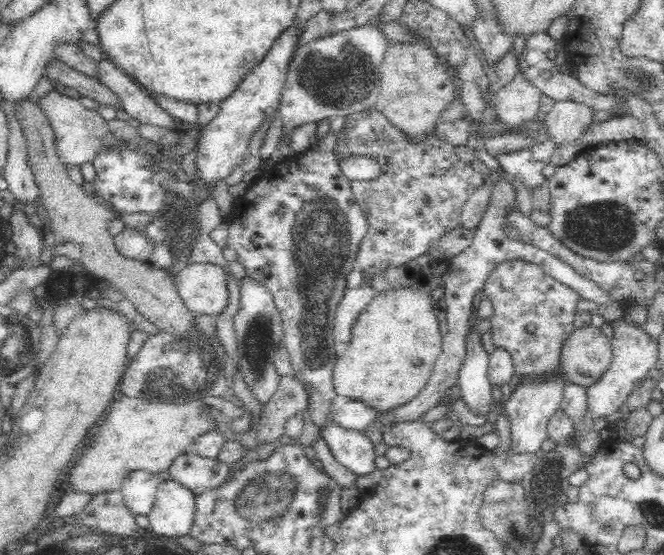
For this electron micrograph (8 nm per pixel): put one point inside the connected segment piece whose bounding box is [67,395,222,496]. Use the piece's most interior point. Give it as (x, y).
(136, 434)

